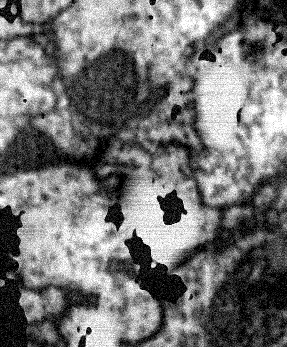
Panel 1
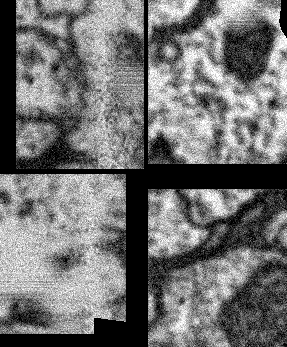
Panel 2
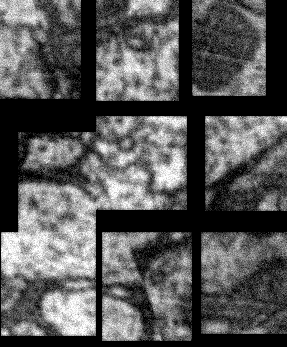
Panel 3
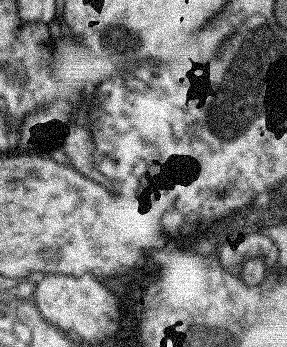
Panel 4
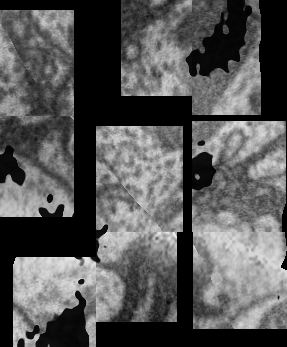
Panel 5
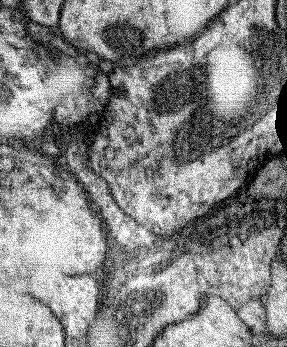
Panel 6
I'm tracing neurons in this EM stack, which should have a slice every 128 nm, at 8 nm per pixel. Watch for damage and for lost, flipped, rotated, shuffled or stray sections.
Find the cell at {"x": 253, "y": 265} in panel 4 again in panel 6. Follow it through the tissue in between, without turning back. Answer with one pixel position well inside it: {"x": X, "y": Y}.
{"x": 253, "y": 315}

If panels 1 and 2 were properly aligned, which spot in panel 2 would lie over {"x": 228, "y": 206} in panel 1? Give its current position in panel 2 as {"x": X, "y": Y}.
{"x": 227, "y": 220}

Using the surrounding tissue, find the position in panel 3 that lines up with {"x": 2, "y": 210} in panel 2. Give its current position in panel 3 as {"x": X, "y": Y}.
{"x": 37, "y": 230}

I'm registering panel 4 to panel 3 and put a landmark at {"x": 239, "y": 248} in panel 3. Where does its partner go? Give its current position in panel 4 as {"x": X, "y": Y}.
{"x": 236, "y": 281}

